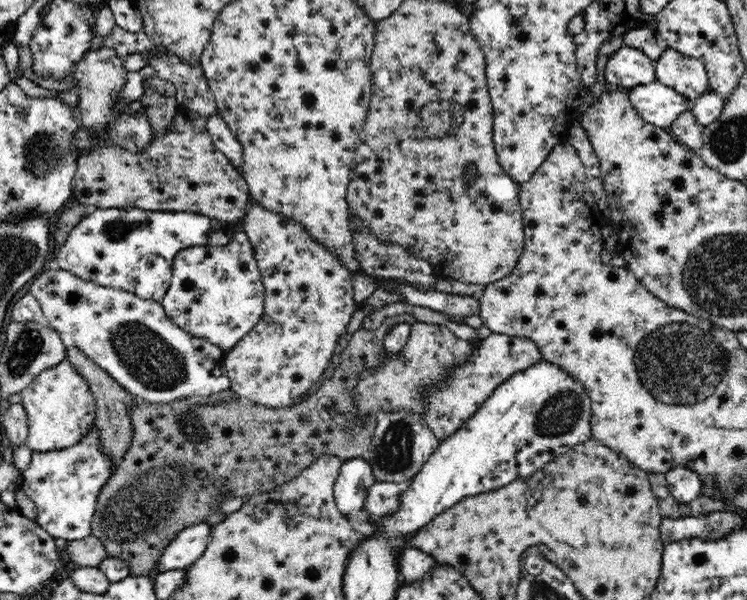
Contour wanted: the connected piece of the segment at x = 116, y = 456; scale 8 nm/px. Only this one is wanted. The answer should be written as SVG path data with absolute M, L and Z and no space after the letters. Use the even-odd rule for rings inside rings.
M67 348L66 358L78 369L78 372L86 379L88 387L92 391L96 403L95 426L99 430L99 445L104 454L107 454L113 462L118 462L130 448L133 423L132 410L136 407L138 398L126 392L106 371L102 370L92 359L76 348Z

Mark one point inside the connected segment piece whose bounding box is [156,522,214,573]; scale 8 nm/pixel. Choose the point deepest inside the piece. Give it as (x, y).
(188, 545)

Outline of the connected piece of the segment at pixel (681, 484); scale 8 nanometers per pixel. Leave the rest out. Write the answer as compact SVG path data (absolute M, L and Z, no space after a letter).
M676 464L664 476L667 489L678 502L688 504L701 496L703 481L700 480L697 472L686 468L684 464Z

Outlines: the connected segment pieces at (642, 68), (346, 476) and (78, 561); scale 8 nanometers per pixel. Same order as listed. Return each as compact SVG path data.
M624 45L606 61L604 77L609 88L624 91L657 81L655 62L646 53Z
M366 456L345 459L333 488L338 510L343 515L352 514L353 510L364 510L366 492L377 481Z
M90 534L80 540L67 541L66 554L77 567L98 567L102 560L109 557L104 544Z

